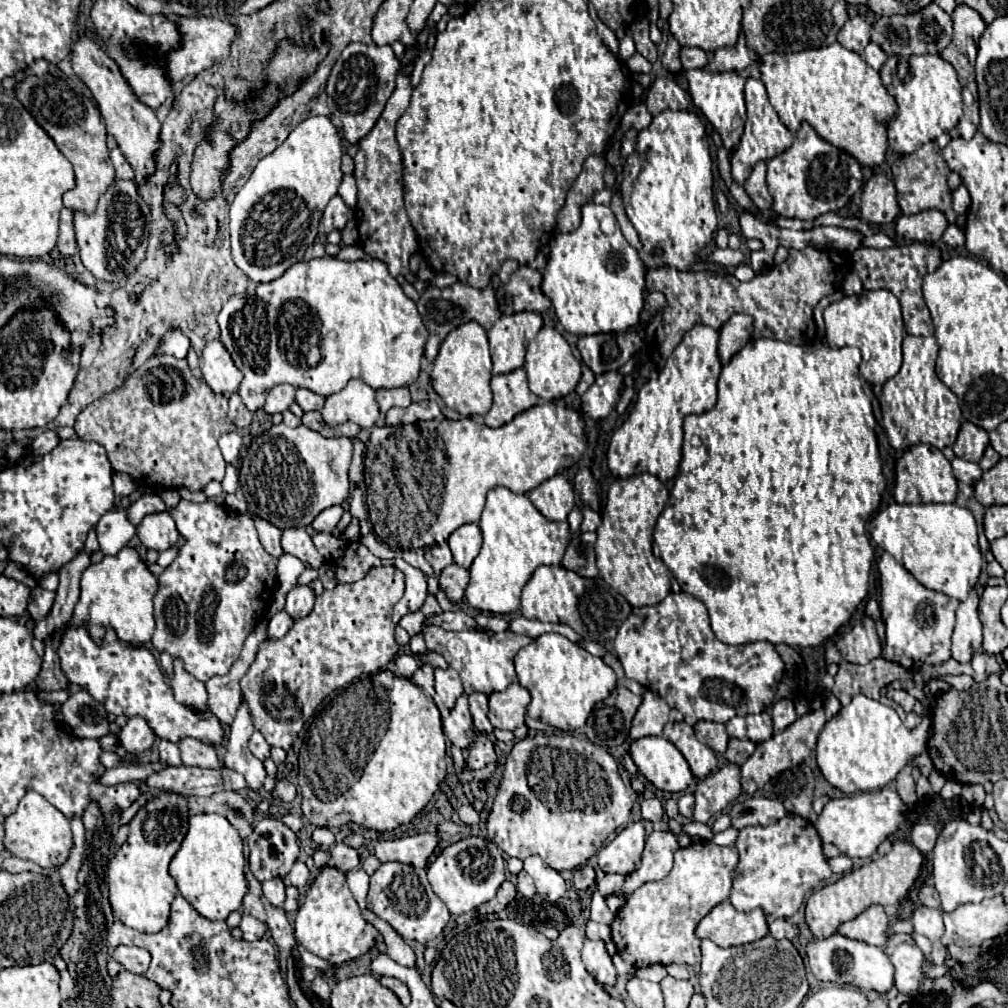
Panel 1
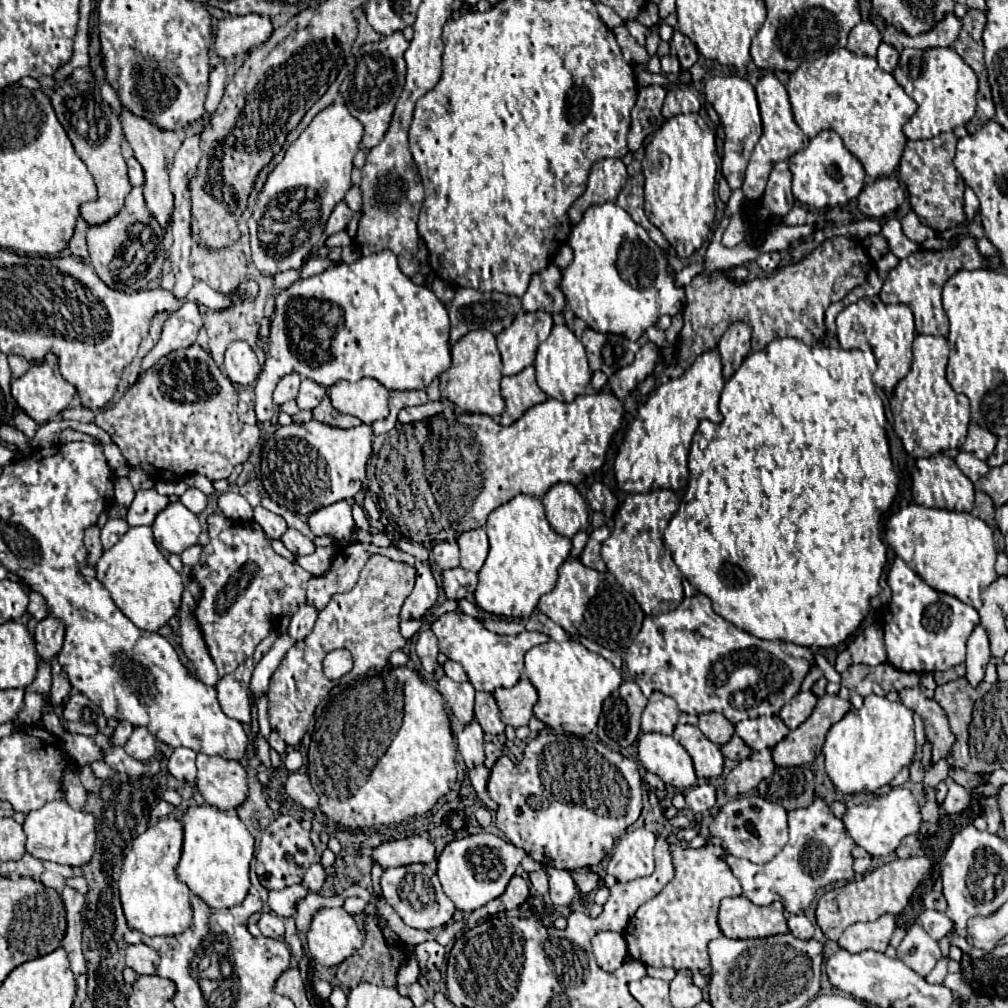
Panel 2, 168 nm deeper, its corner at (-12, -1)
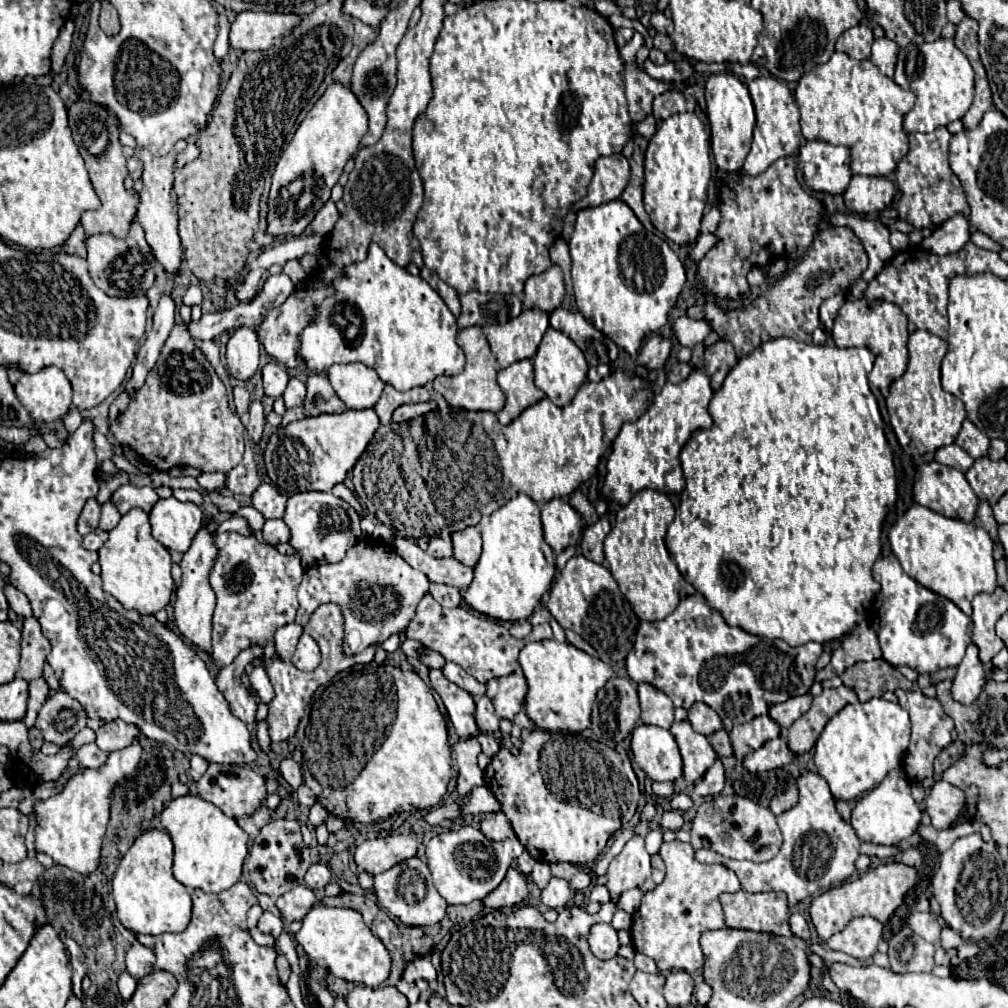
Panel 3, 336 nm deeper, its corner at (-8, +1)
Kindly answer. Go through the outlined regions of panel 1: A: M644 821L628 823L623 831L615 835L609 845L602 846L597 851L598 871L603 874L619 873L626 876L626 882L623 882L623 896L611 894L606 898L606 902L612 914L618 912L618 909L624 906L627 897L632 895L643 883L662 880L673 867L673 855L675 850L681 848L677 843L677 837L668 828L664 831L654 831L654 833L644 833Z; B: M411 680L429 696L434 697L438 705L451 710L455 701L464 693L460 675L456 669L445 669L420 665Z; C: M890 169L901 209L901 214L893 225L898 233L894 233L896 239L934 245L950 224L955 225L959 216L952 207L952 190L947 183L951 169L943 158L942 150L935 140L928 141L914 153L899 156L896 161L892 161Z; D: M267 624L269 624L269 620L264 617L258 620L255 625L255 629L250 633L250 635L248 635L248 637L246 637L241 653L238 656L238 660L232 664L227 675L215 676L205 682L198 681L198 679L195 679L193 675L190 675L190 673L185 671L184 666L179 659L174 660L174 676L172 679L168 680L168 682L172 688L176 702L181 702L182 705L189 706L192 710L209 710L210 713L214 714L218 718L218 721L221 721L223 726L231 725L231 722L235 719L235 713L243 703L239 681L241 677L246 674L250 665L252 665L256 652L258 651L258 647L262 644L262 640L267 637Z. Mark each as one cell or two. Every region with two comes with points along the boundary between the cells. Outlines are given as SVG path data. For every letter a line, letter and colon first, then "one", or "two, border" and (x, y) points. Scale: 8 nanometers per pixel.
A: two, border (648, 833), (644, 838), (640, 864), (626, 876)
B: two, border (435, 668), (433, 671), (434, 696)
C: two, border (901, 214), (909, 215), (925, 208), (937, 208), (945, 216), (949, 224)
D: two, border (205, 682), (207, 696), (207, 709)

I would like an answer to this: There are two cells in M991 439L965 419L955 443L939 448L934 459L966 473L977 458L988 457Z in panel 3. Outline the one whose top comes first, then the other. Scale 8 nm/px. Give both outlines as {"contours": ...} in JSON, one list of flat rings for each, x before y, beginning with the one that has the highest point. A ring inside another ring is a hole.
{"contours":[[[965,419,955,443,968,452,972,458,988,457,991,439,976,428,970,420]],[[956,443,939,448,935,452,934,459,940,464,956,468,956,470,960,470,963,473,966,473,974,465,975,461,975,458,972,458,968,452,965,452]]]}

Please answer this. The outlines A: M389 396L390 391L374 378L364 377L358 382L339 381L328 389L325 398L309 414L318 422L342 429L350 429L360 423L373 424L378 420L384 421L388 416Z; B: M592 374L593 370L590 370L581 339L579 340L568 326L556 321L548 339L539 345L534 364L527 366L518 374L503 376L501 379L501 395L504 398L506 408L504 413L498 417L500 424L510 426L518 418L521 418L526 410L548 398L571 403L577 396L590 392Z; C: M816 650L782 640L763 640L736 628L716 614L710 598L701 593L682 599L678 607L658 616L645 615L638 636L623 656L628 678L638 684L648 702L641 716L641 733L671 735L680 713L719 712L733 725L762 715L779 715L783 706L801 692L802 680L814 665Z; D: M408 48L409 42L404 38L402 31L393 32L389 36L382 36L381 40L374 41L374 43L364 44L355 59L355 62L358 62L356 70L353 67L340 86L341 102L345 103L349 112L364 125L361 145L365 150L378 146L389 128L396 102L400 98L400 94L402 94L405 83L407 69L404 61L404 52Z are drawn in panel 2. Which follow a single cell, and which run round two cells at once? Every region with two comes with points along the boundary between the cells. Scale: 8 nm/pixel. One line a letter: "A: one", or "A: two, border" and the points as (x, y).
A: two, border (328, 392), (330, 403), (336, 409), (342, 413), (354, 415), (361, 422)
B: two, border (533, 365), (536, 383), (549, 397)
C: two, border (647, 697), (655, 690), (661, 691), (669, 695), (676, 702), (679, 713)
D: one

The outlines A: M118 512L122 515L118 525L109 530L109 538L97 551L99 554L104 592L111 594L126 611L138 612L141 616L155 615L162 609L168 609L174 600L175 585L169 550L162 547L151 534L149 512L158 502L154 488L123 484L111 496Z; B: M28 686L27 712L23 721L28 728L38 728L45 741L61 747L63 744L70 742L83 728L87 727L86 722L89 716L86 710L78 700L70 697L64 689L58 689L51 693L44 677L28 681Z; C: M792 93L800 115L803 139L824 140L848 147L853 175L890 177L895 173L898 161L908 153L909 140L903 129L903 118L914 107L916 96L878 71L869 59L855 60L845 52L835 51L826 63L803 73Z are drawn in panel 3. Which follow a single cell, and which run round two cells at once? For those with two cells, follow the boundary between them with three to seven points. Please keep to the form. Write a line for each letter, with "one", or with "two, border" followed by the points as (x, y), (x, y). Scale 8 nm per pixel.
A: two, border (148, 513), (139, 507), (132, 507), (122, 515)
B: two, border (51, 693), (37, 713), (34, 723), (35, 727)
C: one

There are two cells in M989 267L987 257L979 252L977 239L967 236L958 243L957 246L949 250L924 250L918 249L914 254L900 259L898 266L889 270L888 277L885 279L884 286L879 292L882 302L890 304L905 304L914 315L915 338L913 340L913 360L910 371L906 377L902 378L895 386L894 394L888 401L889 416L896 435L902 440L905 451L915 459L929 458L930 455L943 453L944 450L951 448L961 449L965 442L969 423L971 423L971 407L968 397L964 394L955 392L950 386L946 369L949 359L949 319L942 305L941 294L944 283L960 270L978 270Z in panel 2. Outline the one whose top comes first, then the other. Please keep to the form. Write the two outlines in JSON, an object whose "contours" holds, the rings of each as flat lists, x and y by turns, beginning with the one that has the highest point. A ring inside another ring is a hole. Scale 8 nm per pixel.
{"contours":[[[967,236,949,250,918,249,914,254,900,259,898,266,889,270,884,286,879,292,882,302,905,304,914,315,915,333,934,336,948,336,949,319,942,305,941,294,944,283,960,270,978,270,989,267,987,257,979,252,977,239]],[[916,334,913,340,913,360,910,371,895,386,894,394,888,401,889,416,896,435,902,440,905,451,915,459,929,458,930,455,943,453,951,448,961,449,965,442,969,423,971,423,971,407,968,397,955,392,950,386,946,369,949,359,949,342,945,336]]]}

